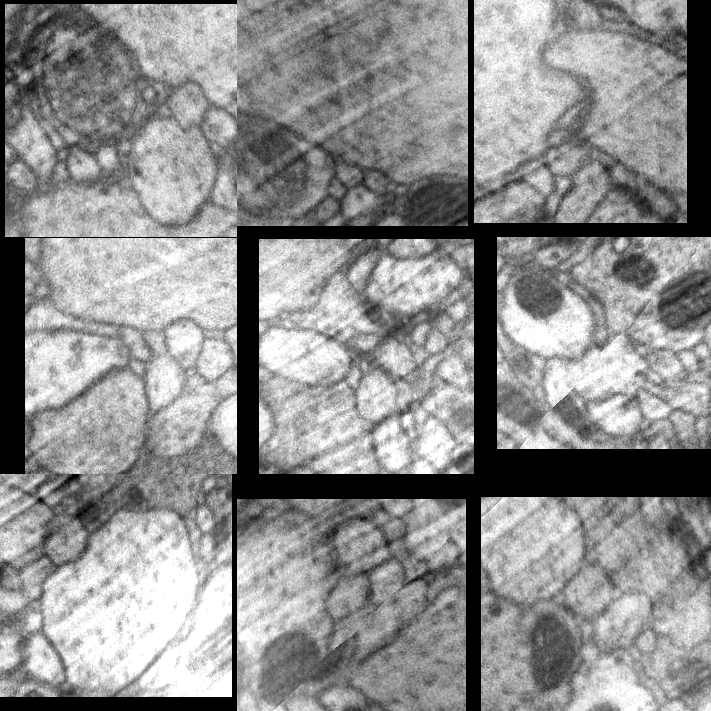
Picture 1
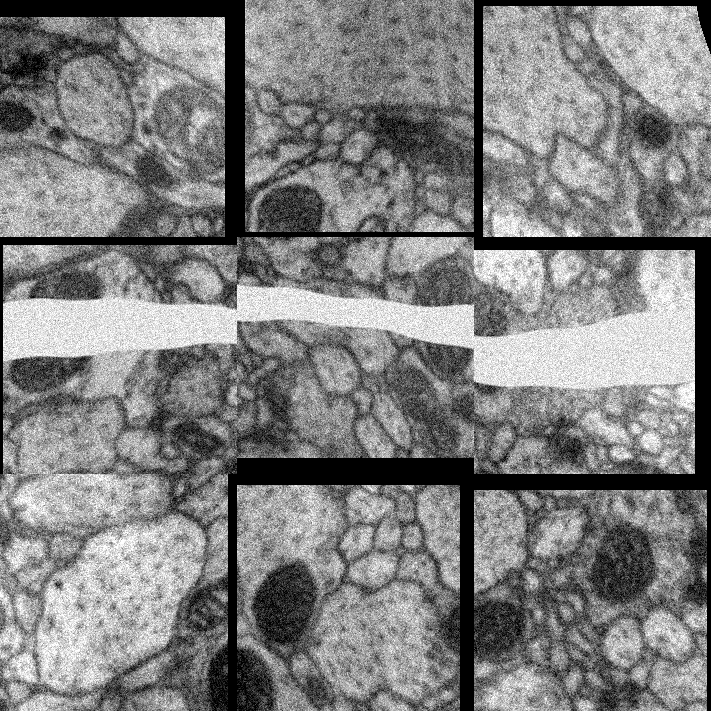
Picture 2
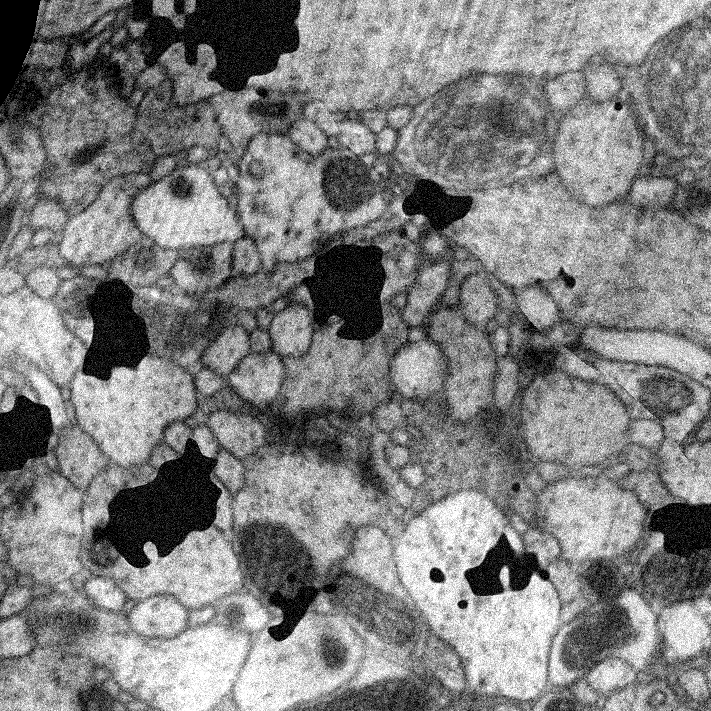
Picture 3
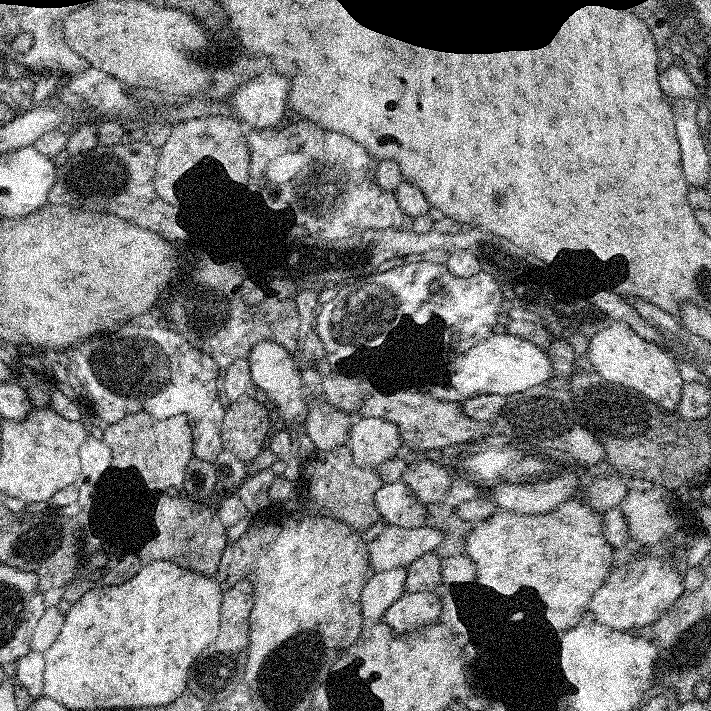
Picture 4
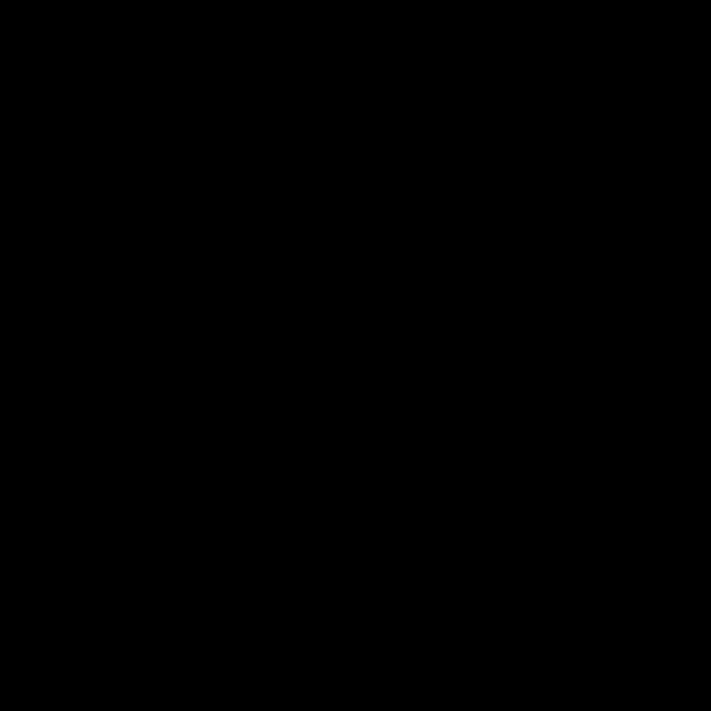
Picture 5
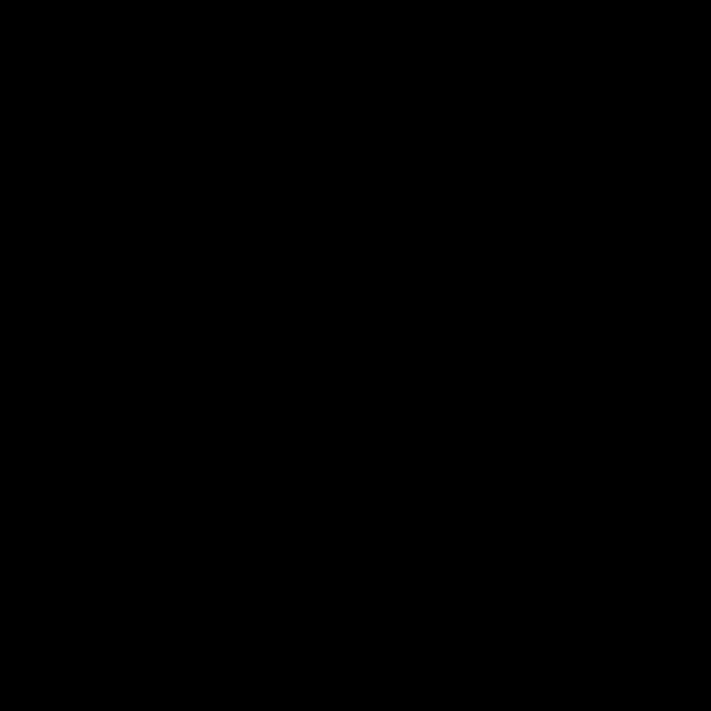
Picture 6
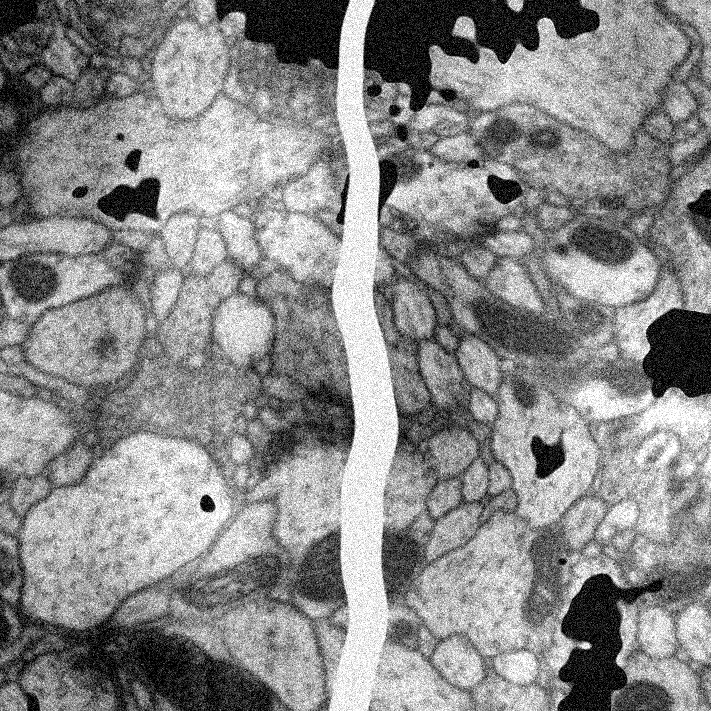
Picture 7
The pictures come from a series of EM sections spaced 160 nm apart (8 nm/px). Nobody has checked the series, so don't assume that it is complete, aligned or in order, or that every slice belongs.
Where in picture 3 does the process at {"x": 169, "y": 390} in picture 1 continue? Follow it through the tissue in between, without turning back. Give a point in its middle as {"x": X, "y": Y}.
{"x": 505, "y": 386}

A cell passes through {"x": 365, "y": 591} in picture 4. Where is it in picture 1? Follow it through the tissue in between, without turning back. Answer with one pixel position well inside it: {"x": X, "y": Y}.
{"x": 350, "y": 594}

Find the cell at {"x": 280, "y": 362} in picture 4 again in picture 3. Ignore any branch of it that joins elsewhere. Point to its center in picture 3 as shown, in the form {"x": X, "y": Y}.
{"x": 652, "y": 348}

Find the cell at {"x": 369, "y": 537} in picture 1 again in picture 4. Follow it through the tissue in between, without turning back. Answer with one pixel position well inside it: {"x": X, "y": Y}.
{"x": 395, "y": 548}

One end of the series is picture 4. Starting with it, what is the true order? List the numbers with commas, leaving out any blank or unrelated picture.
4, 2, 3, 7, 1

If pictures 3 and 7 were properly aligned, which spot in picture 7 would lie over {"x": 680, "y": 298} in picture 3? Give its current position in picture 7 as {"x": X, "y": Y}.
{"x": 79, "y": 177}

